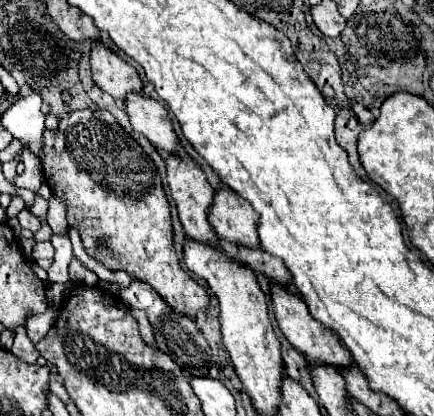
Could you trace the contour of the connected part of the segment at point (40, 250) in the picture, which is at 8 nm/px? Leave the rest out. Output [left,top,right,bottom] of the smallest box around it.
[32,242,54,260]

